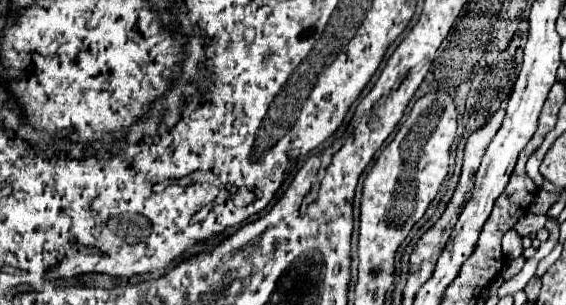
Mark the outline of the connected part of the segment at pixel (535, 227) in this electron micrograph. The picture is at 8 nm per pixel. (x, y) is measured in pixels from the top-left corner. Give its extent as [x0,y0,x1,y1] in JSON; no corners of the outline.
[515,213,545,237]

